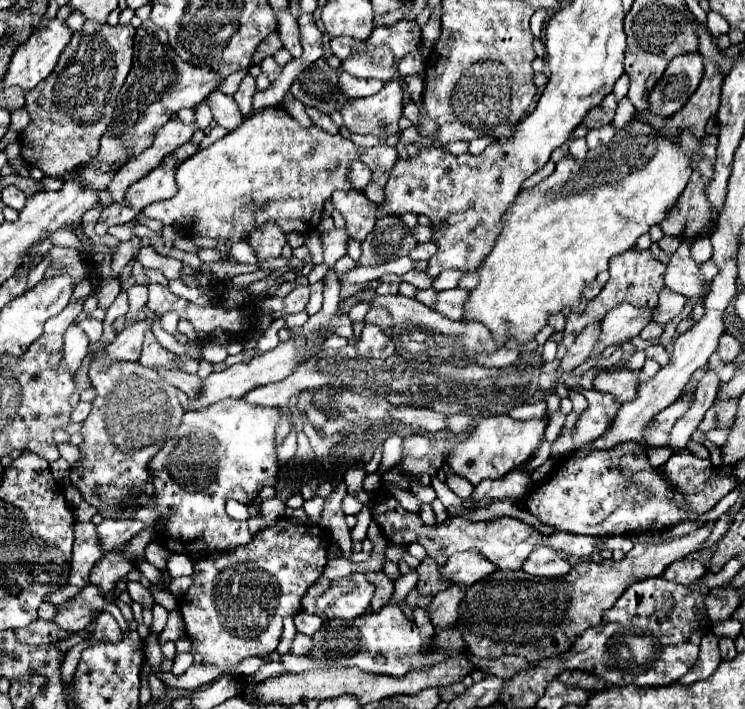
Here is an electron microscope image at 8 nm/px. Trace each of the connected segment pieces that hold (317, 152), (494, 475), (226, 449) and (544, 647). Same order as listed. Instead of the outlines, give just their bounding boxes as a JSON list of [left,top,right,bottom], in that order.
[[142,108,398,242],[448,416,548,484],[140,398,280,558],[456,522,714,662]]

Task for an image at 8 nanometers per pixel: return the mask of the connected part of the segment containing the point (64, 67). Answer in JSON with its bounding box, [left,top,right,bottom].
[20,20,134,178]

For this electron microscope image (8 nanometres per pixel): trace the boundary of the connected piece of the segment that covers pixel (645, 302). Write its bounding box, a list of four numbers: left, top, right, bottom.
[564,248,666,346]

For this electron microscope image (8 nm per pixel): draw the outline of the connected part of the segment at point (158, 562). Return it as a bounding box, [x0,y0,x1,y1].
[146,542,168,570]

